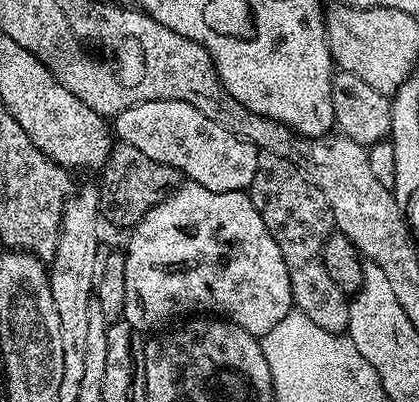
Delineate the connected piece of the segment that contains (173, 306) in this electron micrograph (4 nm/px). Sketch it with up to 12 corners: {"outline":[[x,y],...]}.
{"outline":[[191,181],[131,232],[123,322],[262,337],[292,286],[251,194]]}

